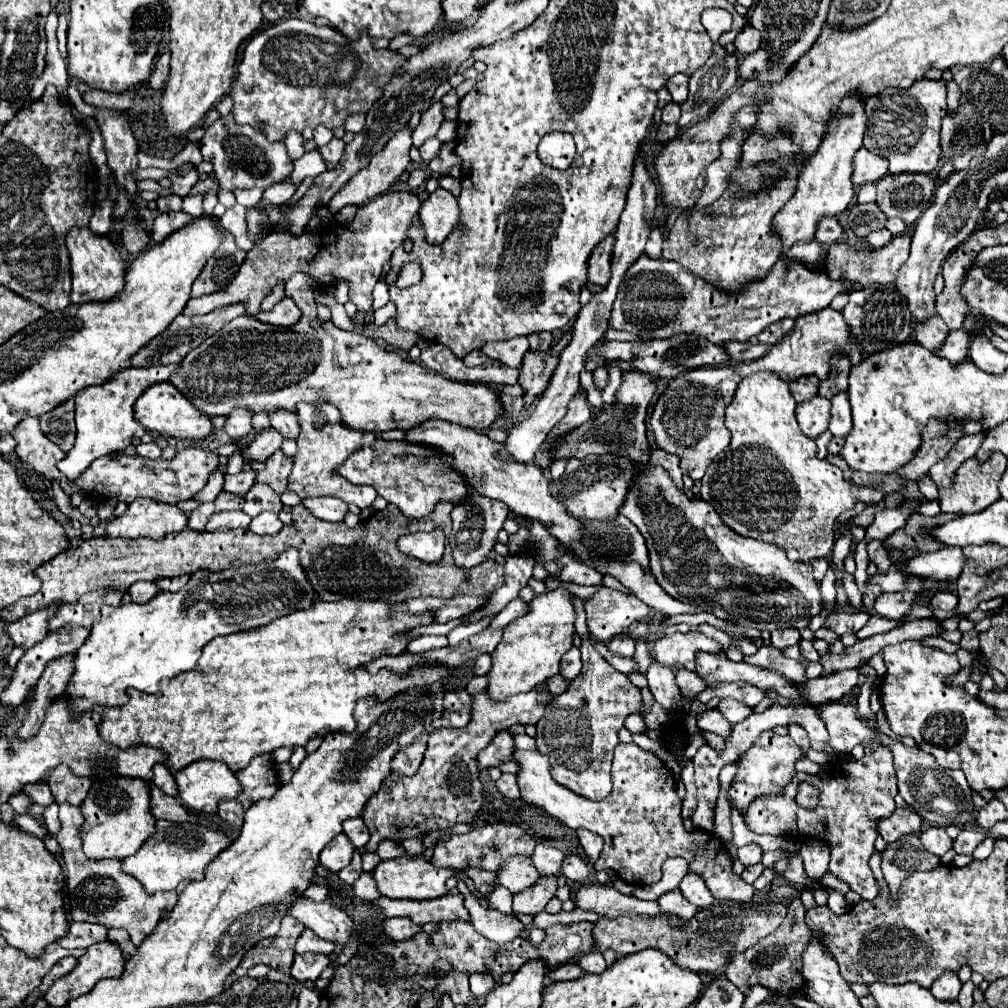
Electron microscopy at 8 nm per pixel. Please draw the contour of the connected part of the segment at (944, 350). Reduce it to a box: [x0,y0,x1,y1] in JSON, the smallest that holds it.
[936,316,984,364]

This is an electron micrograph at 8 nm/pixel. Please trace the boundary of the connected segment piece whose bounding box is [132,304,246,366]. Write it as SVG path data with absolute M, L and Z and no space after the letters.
M234 304L234 306L222 306L212 310L210 314L204 316L196 316L196 318L186 318L186 316L178 316L160 336L156 336L148 346L144 346L144 350L140 350L140 354L136 354L136 358L132 358L132 366L152 366L152 362L164 362L164 364L180 364L182 358L194 350L196 346L200 346L208 336L220 332L224 328L224 324L228 324L230 320L244 316L246 314L246 306L244 304Z

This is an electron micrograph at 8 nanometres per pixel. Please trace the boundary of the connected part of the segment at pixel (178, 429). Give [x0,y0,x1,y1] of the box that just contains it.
[136,382,214,440]

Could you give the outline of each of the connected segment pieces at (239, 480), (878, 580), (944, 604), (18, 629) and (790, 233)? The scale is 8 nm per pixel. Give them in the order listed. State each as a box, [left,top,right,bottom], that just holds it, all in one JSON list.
[[224,470,256,494],[868,566,906,592],[930,592,958,612],[8,600,64,650],[774,92,866,250]]

